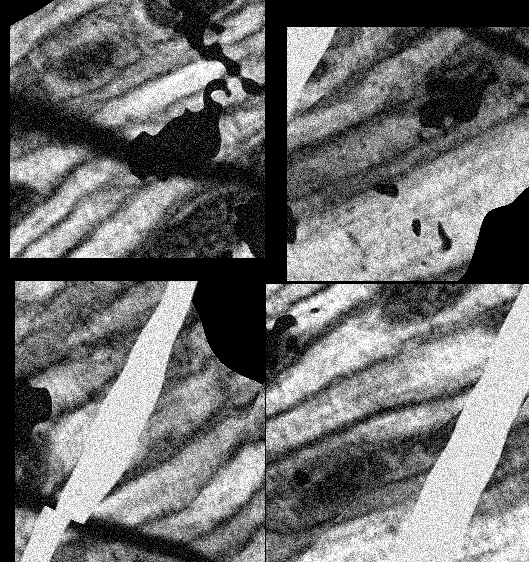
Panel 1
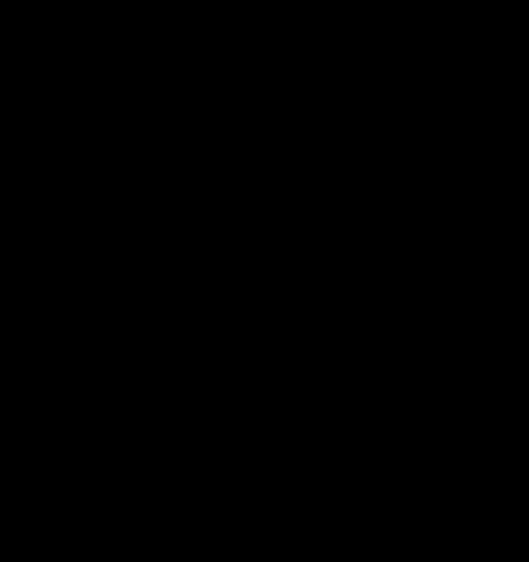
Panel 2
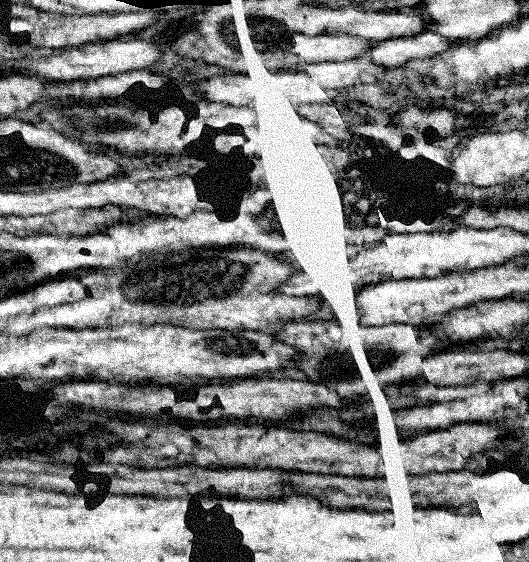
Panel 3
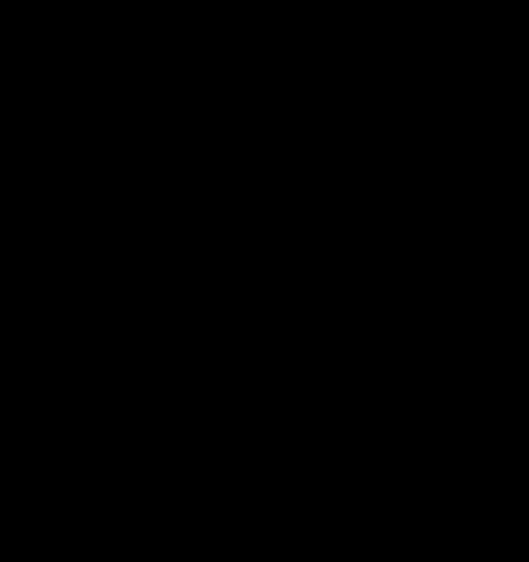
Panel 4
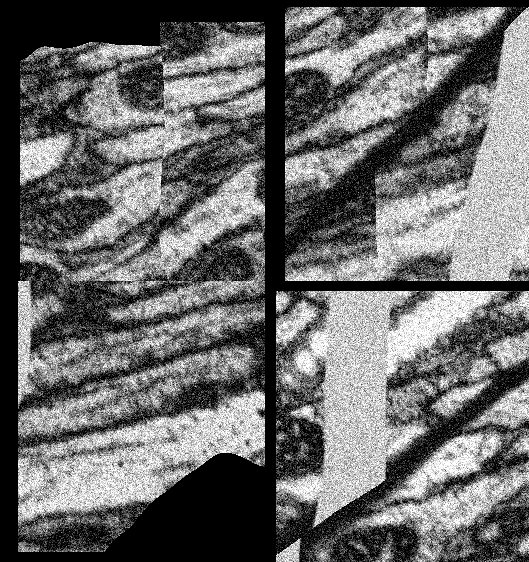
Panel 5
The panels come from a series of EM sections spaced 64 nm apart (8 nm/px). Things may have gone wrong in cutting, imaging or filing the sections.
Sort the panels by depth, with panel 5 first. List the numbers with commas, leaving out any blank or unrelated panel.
5, 3, 1

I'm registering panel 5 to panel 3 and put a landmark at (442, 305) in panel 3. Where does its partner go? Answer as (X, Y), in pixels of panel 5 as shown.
(457, 524)

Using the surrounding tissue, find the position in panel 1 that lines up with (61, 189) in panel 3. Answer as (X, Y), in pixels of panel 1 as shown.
(23, 221)

